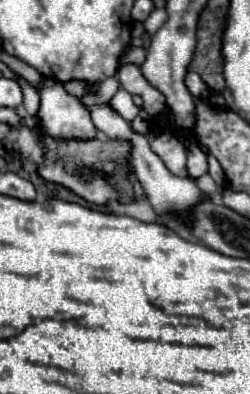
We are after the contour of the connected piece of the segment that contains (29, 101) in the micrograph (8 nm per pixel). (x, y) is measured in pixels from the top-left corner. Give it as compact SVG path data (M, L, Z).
M17 78L17 82L19 82L21 90L23 90L23 108L25 108L25 112L35 120L35 114L37 114L37 108L39 108L39 94L37 94L37 90L35 90L29 82L25 82L23 78Z

